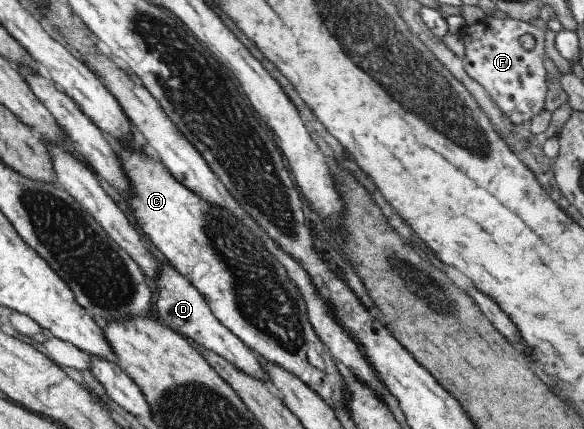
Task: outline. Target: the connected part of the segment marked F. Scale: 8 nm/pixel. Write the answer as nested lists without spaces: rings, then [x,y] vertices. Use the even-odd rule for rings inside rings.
[[[488,16],[469,27],[464,26],[458,34],[464,45],[464,56],[461,59],[462,68],[470,78],[473,78],[488,92],[492,100],[496,103],[496,106],[514,124],[526,124],[533,116],[536,116],[536,114],[544,109],[547,91],[545,76],[547,72],[542,64],[542,55],[544,54],[544,31],[542,29],[530,25],[526,21]],[[522,34],[530,34],[534,38],[532,49],[524,50],[520,43],[518,43],[518,38]]]

